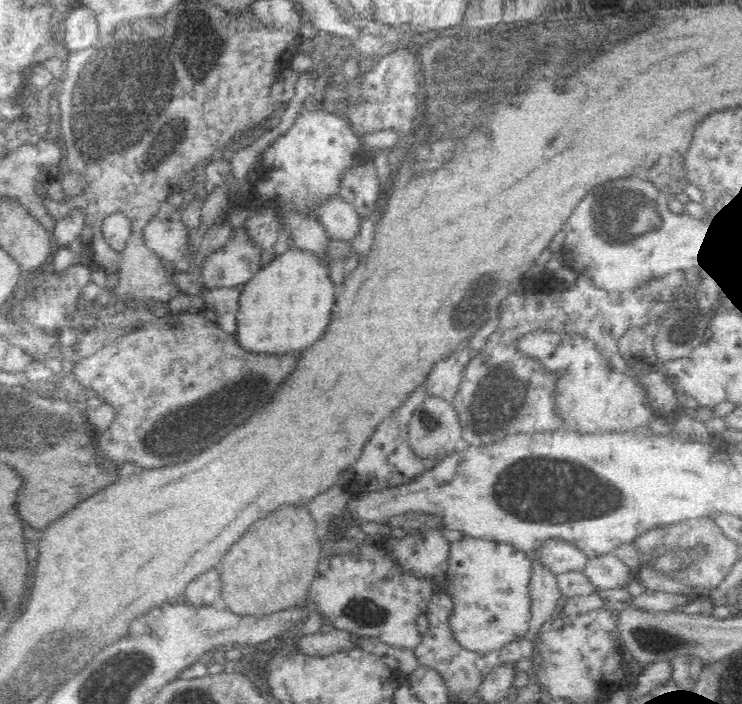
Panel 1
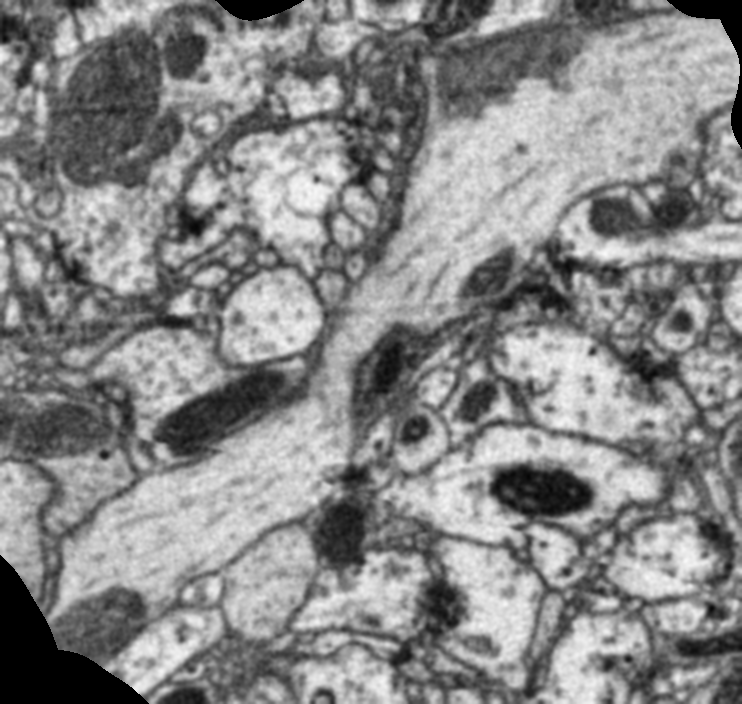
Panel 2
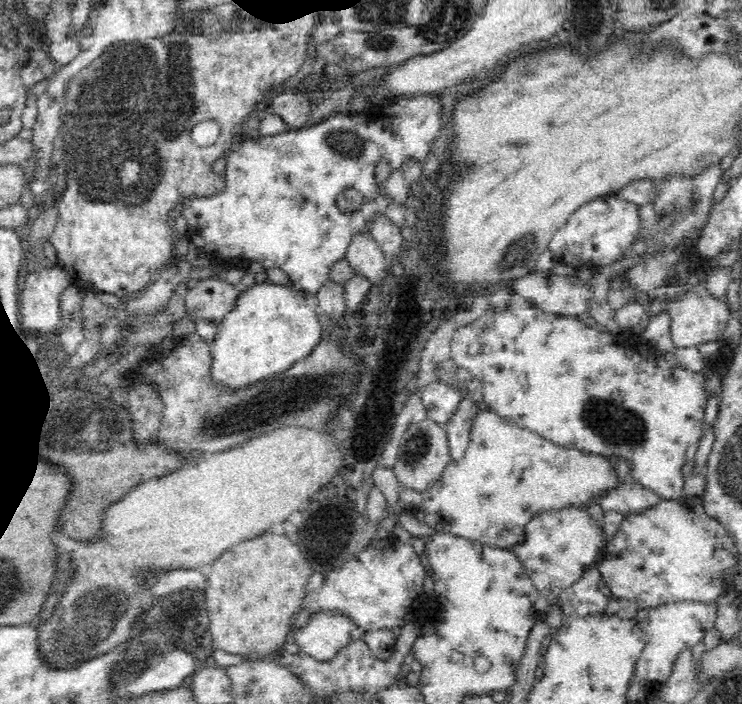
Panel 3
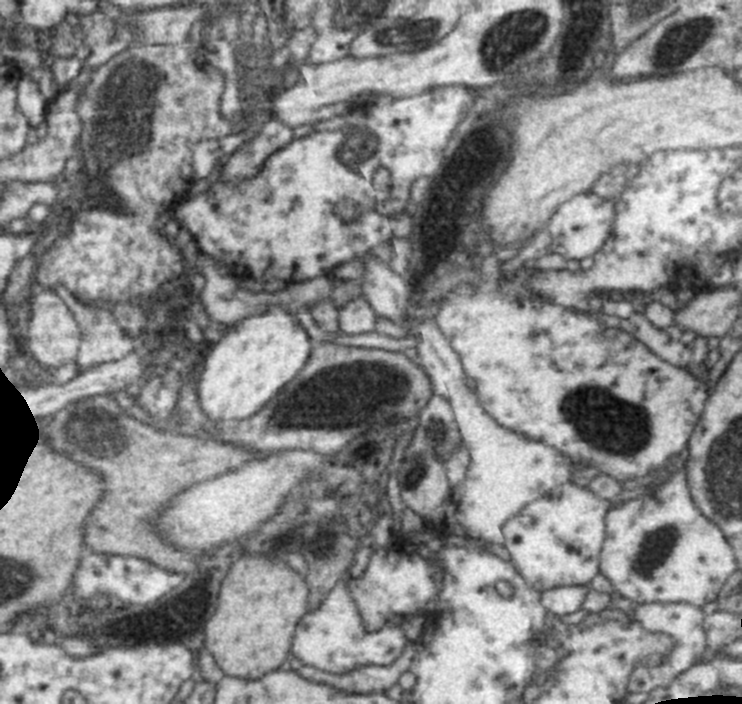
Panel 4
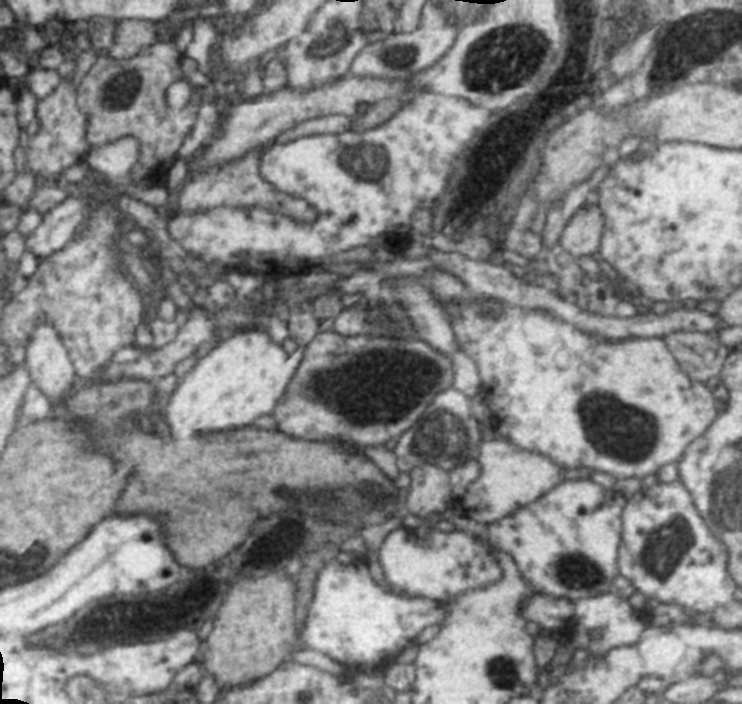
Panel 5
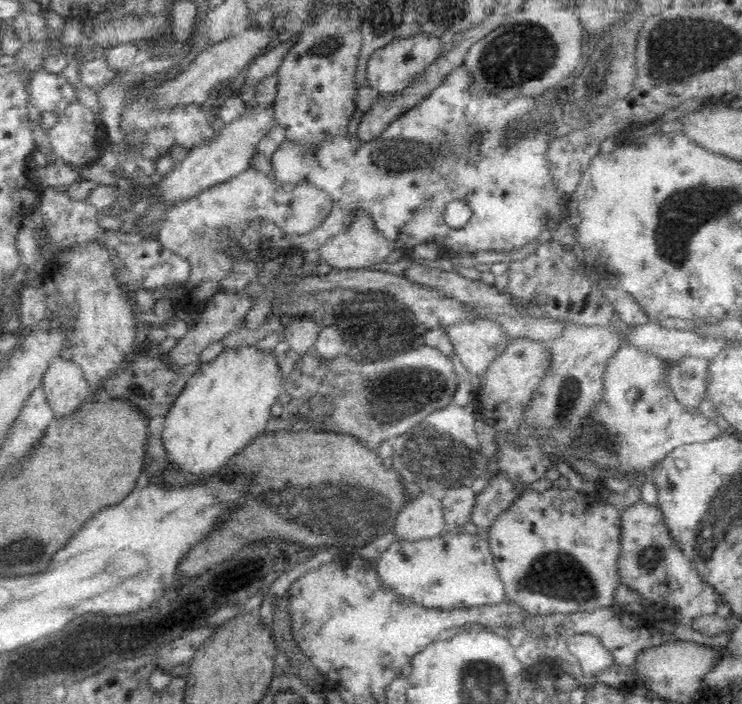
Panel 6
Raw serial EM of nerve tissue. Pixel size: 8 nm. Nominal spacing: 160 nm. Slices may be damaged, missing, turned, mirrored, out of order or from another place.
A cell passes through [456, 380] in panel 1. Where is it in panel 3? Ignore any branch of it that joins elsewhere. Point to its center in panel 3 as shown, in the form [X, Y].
[441, 399]

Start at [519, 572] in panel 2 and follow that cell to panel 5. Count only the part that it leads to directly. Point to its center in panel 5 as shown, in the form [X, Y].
[483, 657]

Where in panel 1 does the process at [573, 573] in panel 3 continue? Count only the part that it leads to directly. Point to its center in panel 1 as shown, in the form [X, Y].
[561, 558]

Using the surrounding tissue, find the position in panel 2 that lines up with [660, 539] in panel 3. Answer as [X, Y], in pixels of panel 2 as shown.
[653, 537]

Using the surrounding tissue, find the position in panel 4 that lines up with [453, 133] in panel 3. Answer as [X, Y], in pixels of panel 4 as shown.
[450, 126]

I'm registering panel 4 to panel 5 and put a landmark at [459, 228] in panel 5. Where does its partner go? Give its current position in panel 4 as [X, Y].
[447, 228]

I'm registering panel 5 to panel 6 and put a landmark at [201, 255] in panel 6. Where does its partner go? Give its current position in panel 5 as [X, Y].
[192, 262]

